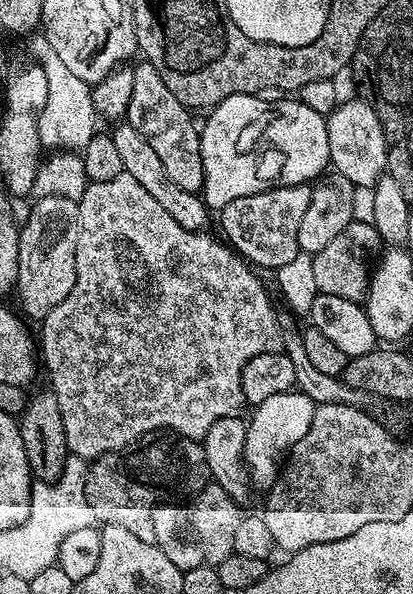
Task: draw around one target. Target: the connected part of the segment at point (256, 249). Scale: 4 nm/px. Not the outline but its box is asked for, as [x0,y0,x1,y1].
[217,184,311,271]

